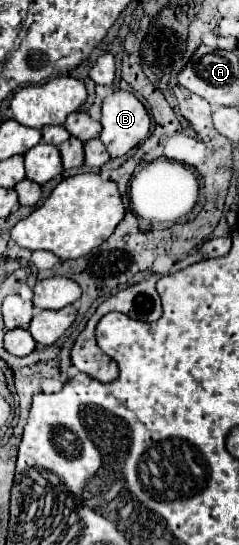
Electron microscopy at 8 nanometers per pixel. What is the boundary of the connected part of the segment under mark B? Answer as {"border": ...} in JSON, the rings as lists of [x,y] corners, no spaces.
{"border":[[[115,91],[109,97],[105,97],[105,101],[103,101],[101,125],[103,125],[103,131],[101,131],[99,139],[103,141],[103,145],[107,147],[111,157],[121,157],[127,151],[131,151],[133,147],[137,147],[149,135],[151,119],[149,119],[149,113],[143,107],[143,103],[131,91]]]}

